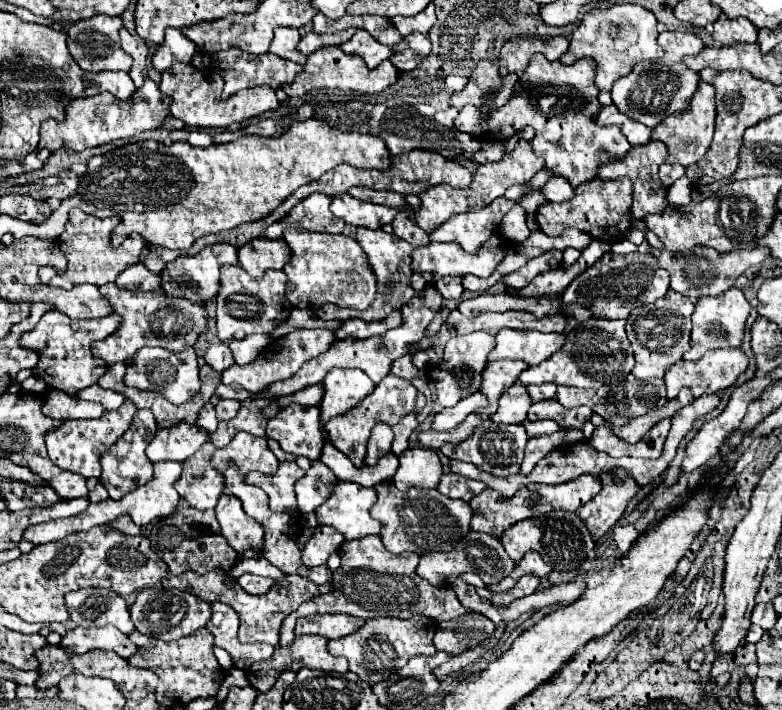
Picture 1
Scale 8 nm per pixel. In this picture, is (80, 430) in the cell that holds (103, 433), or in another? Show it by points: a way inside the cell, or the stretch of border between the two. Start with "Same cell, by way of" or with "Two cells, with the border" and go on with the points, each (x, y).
Same cell, by way of (92, 425)

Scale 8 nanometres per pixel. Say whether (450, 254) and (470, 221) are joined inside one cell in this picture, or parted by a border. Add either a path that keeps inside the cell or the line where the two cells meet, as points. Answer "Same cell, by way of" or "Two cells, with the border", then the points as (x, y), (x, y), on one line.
Two cells, with the border (429, 242), (454, 242), (460, 246), (460, 249), (466, 250), (468, 253), (478, 253), (486, 241), (496, 233)

